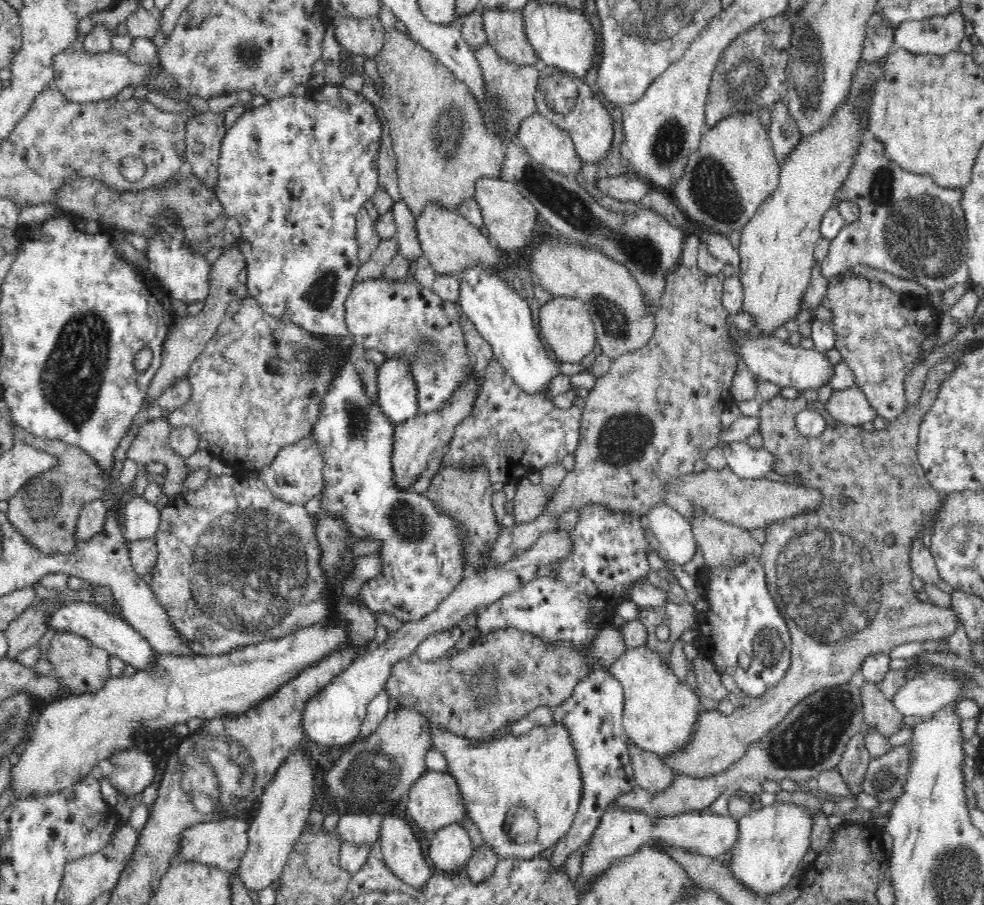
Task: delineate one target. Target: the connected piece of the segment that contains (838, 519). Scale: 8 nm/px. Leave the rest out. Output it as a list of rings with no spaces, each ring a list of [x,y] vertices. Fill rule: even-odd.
[[[962,347],[955,355],[950,358],[942,359],[933,368],[927,372],[925,384],[919,399],[913,404],[908,404],[905,409],[892,421],[889,422],[885,429],[866,431],[861,425],[849,425],[844,422],[832,422],[829,412],[825,409],[825,405],[820,401],[806,400],[800,396],[795,399],[788,399],[782,396],[778,396],[774,399],[760,400],[760,416],[759,416],[759,431],[763,436],[763,447],[769,450],[776,458],[774,472],[785,476],[786,482],[800,483],[802,487],[815,487],[824,495],[824,504],[820,510],[816,510],[814,514],[802,514],[802,516],[796,518],[788,518],[786,520],[780,520],[774,522],[774,524],[768,526],[765,536],[765,544],[762,548],[762,555],[760,558],[760,565],[764,568],[765,577],[767,578],[767,585],[771,591],[772,598],[779,607],[779,611],[783,615],[785,622],[789,628],[791,637],[791,663],[790,668],[786,671],[786,674],[781,678],[780,682],[768,689],[758,696],[758,698],[752,698],[747,703],[740,707],[736,712],[732,714],[722,714],[721,712],[702,712],[700,714],[700,722],[696,723],[695,731],[696,738],[692,738],[692,742],[687,742],[687,745],[683,746],[683,749],[678,750],[676,753],[669,754],[667,757],[662,757],[664,763],[672,769],[673,773],[680,772],[679,774],[690,774],[696,776],[718,774],[722,771],[726,771],[733,763],[738,762],[747,748],[757,740],[765,737],[770,730],[774,729],[779,722],[784,720],[784,717],[801,701],[804,700],[809,694],[815,693],[820,689],[827,689],[836,685],[847,683],[851,676],[854,676],[856,672],[860,672],[860,664],[863,660],[870,655],[878,653],[888,653],[894,646],[900,646],[913,642],[920,641],[936,641],[938,639],[948,638],[954,634],[957,629],[957,624],[960,622],[956,613],[951,607],[936,606],[932,602],[920,601],[916,597],[917,592],[912,587],[912,576],[910,565],[910,552],[912,547],[912,540],[914,538],[922,538],[923,530],[921,529],[921,519],[936,517],[937,511],[940,510],[941,499],[943,496],[935,490],[934,487],[929,485],[929,481],[926,478],[924,469],[917,459],[917,440],[919,437],[919,426],[924,414],[928,412],[928,409],[932,407],[933,400],[937,398],[937,394],[943,380],[948,378],[949,372],[954,370],[954,367],[958,364],[959,358],[965,353],[965,347]],[[802,410],[816,410],[819,412],[825,420],[826,426],[815,437],[804,437],[803,434],[798,432],[795,425],[795,418],[798,412]],[[888,534],[894,535],[895,542],[892,547],[885,544],[884,538]]]

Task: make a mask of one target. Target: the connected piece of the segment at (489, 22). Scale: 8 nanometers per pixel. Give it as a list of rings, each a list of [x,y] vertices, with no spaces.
[[[484,9],[482,19],[484,31],[486,31],[487,35],[487,44],[490,44],[495,49],[497,55],[518,66],[542,67],[536,57],[536,52],[528,43],[524,16],[521,10]]]

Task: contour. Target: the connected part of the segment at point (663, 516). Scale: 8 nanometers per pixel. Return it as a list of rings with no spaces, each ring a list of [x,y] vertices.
[[[660,502],[646,514],[646,518],[659,546],[664,548],[666,557],[680,566],[688,564],[698,546],[691,523],[682,517],[682,513]]]

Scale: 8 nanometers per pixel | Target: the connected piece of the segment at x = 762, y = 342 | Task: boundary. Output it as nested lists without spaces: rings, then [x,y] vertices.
[[[743,335],[733,343],[733,353],[746,363],[749,371],[759,380],[778,385],[779,388],[792,386],[798,392],[820,388],[822,384],[830,382],[834,365],[826,355],[816,349],[806,350],[802,347],[792,347],[789,342],[779,337]]]

